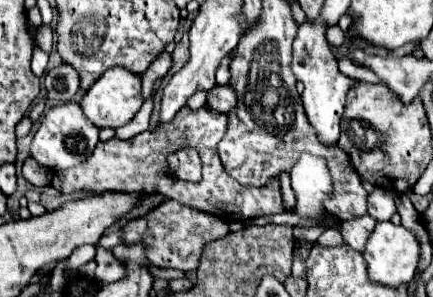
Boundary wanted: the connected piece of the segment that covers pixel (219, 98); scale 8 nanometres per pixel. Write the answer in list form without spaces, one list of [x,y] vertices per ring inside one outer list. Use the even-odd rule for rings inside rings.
[[[214,86],[212,90],[208,90],[206,104],[216,112],[230,112],[236,106],[236,94],[230,86]]]

